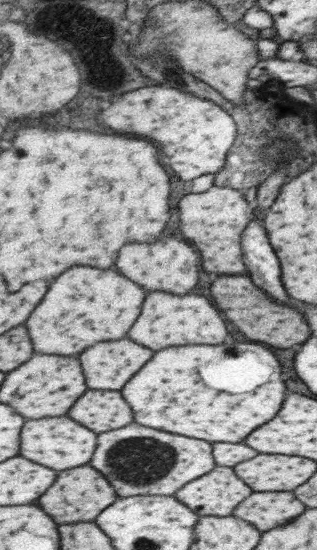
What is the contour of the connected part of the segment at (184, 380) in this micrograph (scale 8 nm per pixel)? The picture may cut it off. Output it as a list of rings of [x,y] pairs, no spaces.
[[[241,344],[173,346],[155,352],[141,374],[137,374],[137,378],[133,378],[125,390],[121,389],[121,394],[125,394],[125,398],[129,398],[129,406],[137,410],[135,422],[143,427],[185,434],[189,438],[201,438],[207,442],[237,444],[279,412],[285,400],[285,382],[281,380],[281,372],[283,370],[275,354],[257,344],[255,348],[243,348]]]

